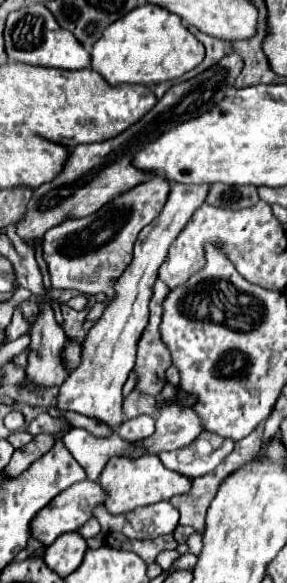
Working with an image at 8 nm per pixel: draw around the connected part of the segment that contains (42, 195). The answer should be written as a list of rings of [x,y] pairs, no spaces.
[[[229,54],[229,56],[221,58],[213,68],[205,70],[199,78],[191,78],[191,80],[171,86],[165,92],[165,96],[149,110],[149,114],[145,114],[137,124],[133,124],[119,136],[105,140],[105,142],[97,142],[97,144],[79,144],[71,152],[63,172],[49,184],[35,188],[33,198],[29,200],[27,214],[17,224],[17,234],[23,240],[41,238],[49,228],[61,224],[63,220],[91,216],[103,204],[107,204],[111,198],[145,182],[149,176],[153,176],[153,172],[141,172],[139,168],[133,168],[133,156],[141,148],[145,148],[147,144],[157,140],[157,136],[163,136],[169,128],[175,128],[177,124],[215,108],[221,98],[225,98],[225,96],[229,96],[229,92],[233,92],[233,84],[237,80],[237,76],[241,74],[241,68],[243,68],[241,56]]]

